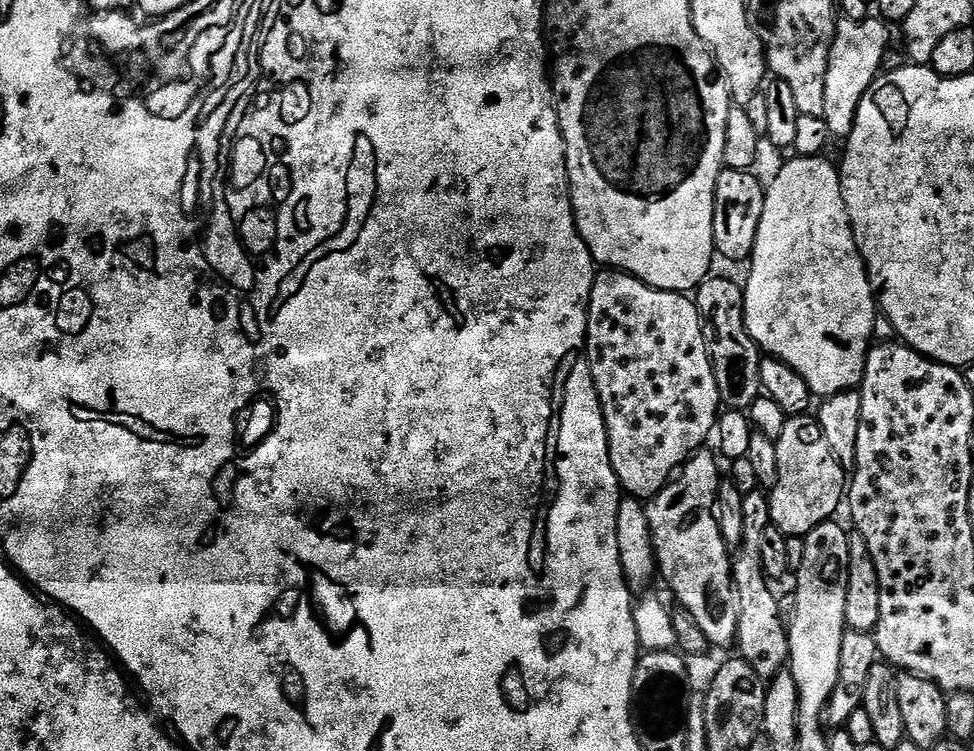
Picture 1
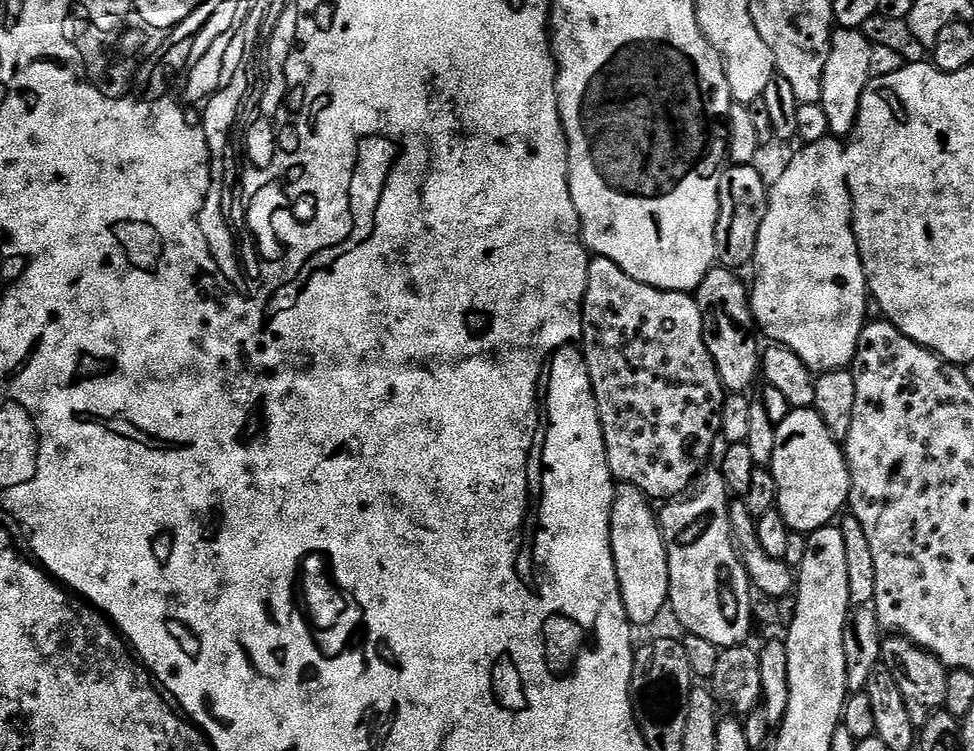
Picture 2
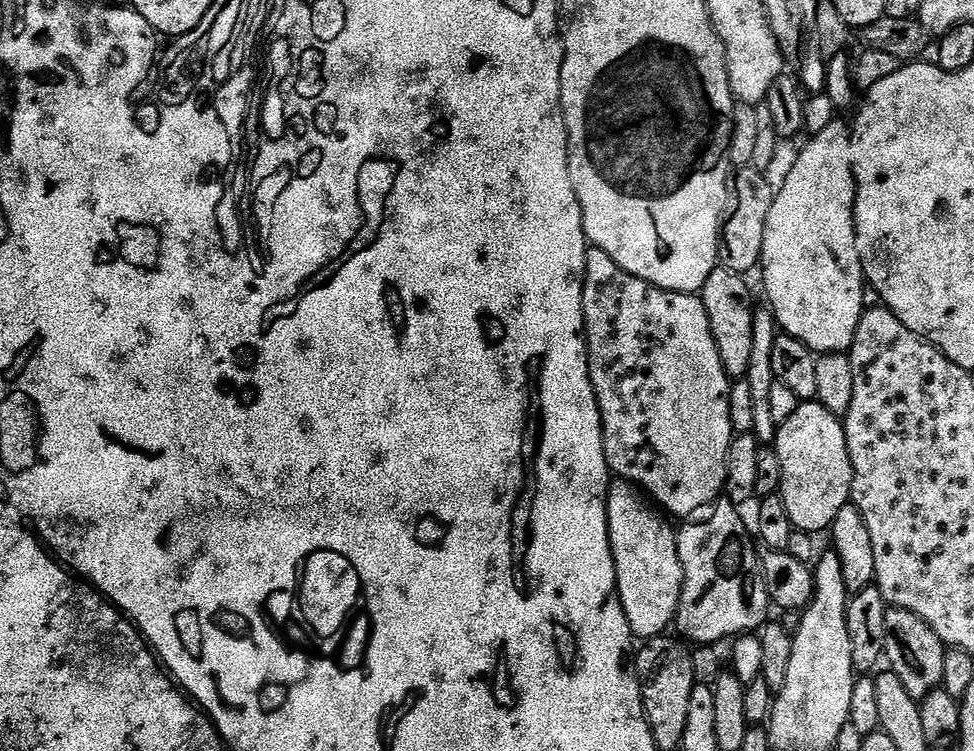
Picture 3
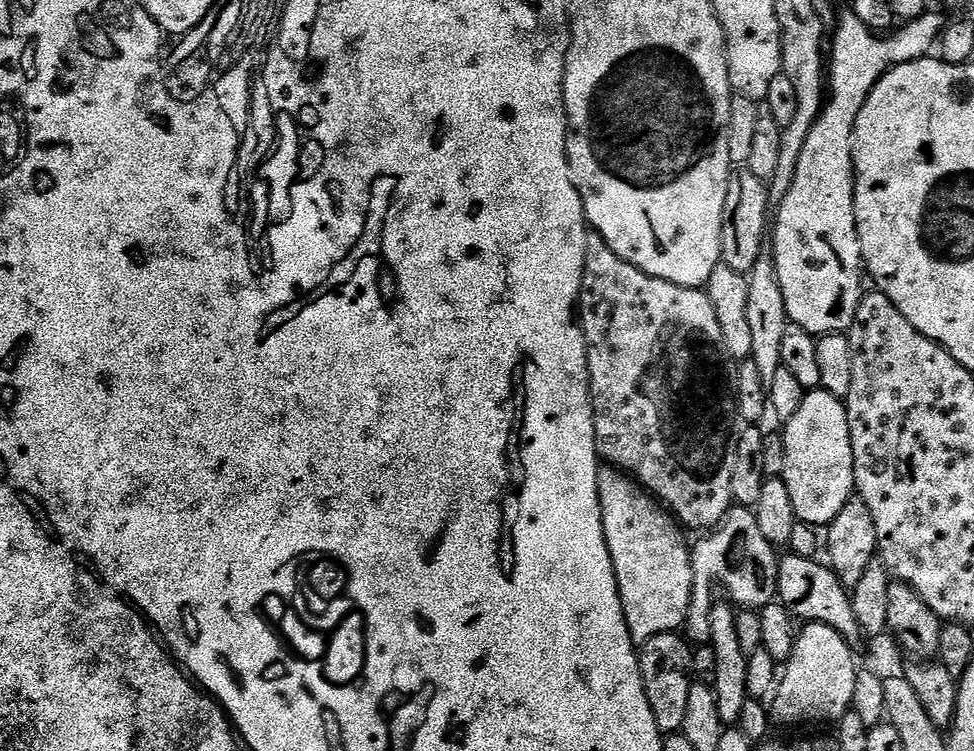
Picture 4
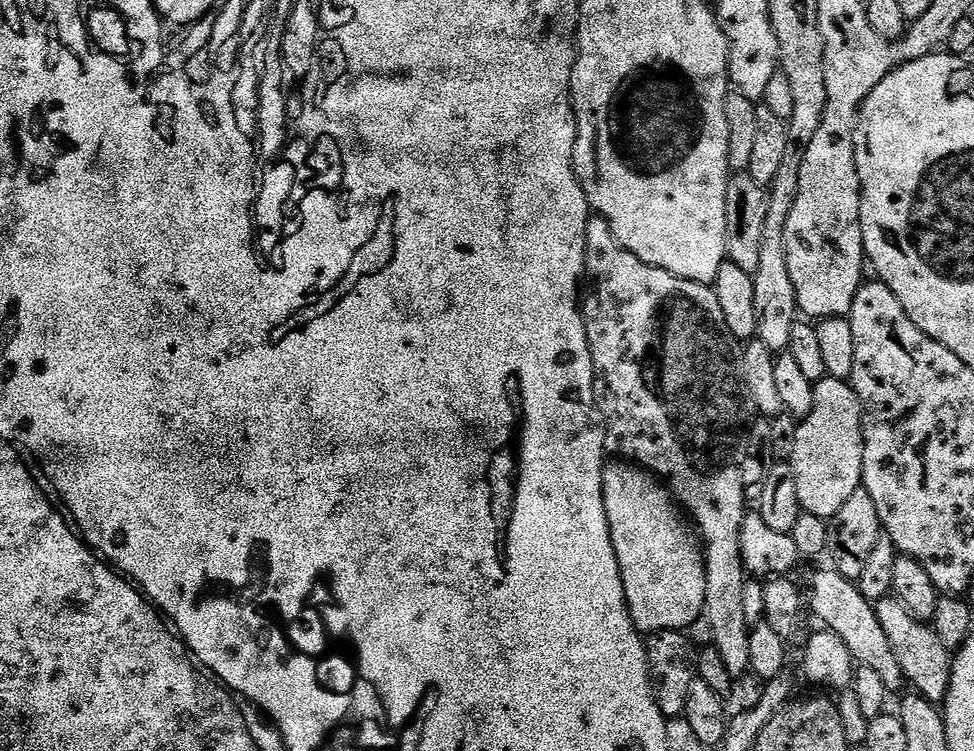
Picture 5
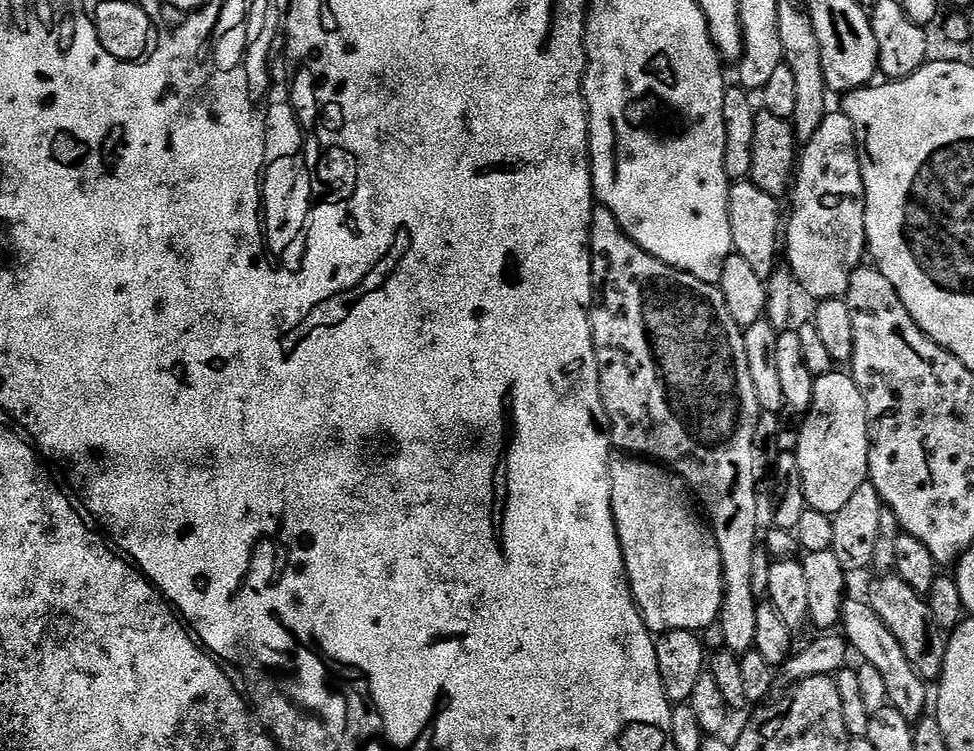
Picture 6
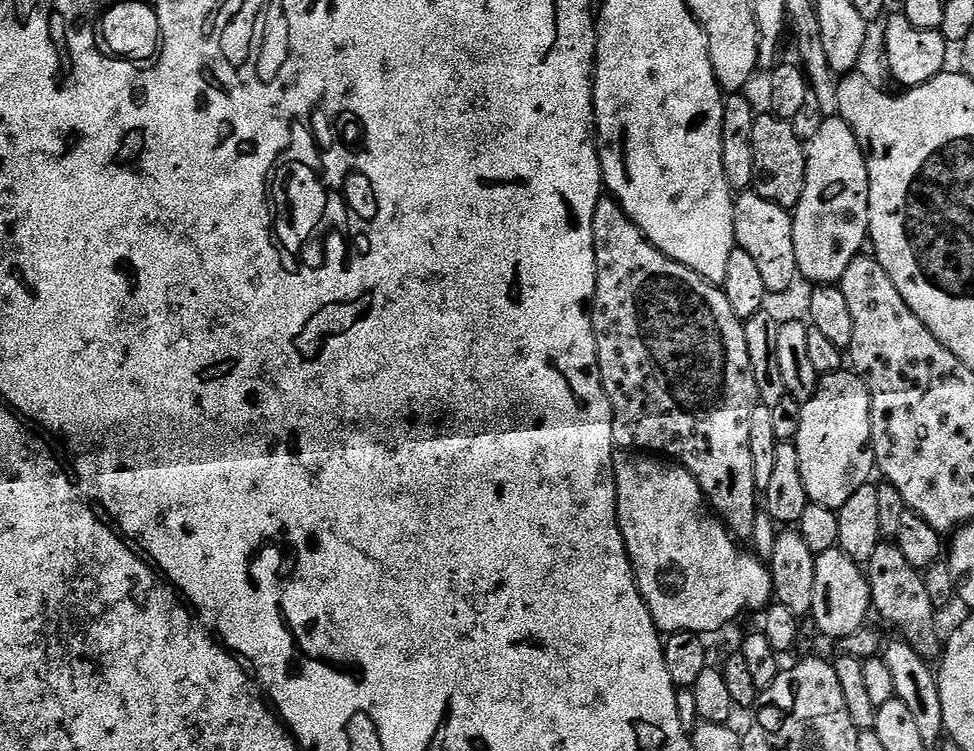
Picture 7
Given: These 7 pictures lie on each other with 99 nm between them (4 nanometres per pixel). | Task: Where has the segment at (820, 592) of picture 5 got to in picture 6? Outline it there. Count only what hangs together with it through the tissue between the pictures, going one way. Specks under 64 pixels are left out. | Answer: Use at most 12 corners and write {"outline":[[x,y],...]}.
{"outline":[[845,599],[842,635],[886,678],[898,714],[929,711],[929,685],[867,599]]}

